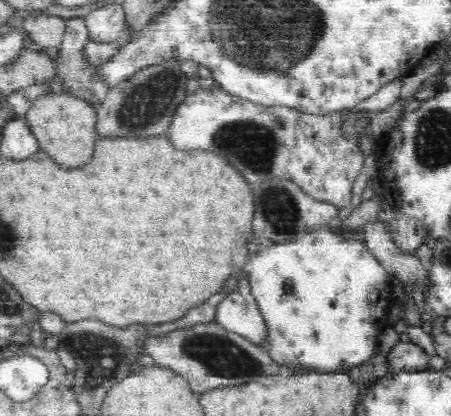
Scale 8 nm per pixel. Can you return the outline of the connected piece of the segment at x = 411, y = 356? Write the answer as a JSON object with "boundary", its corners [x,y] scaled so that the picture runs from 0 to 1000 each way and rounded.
{"boundary":[[[885,820],[858,853],[858,875],[869,901],[896,892],[951,887],[953,856],[914,822]]]}

